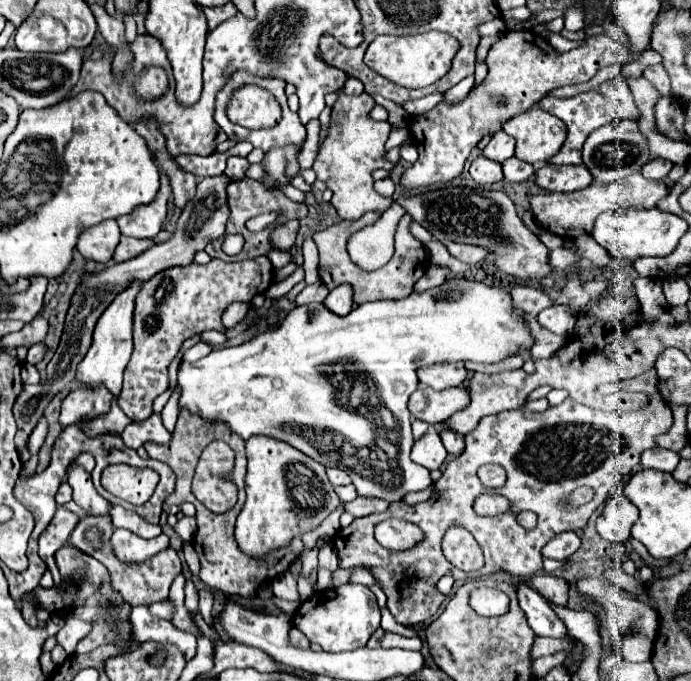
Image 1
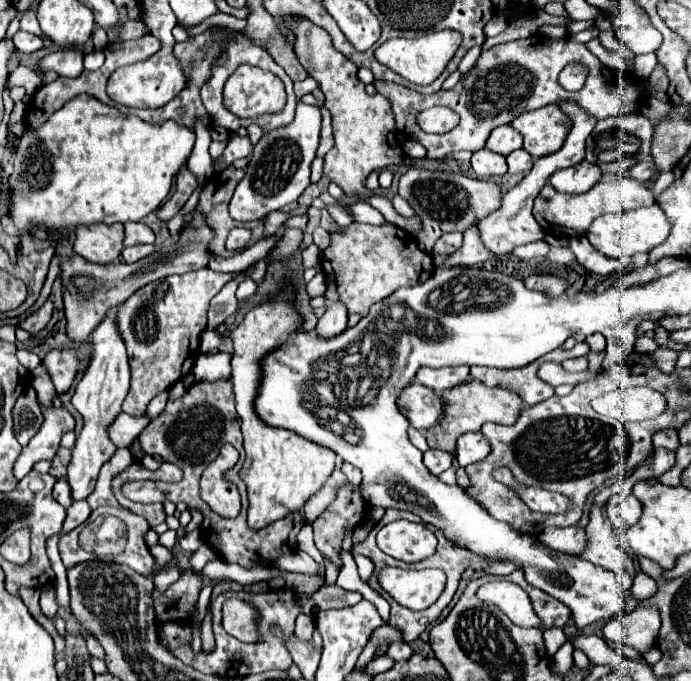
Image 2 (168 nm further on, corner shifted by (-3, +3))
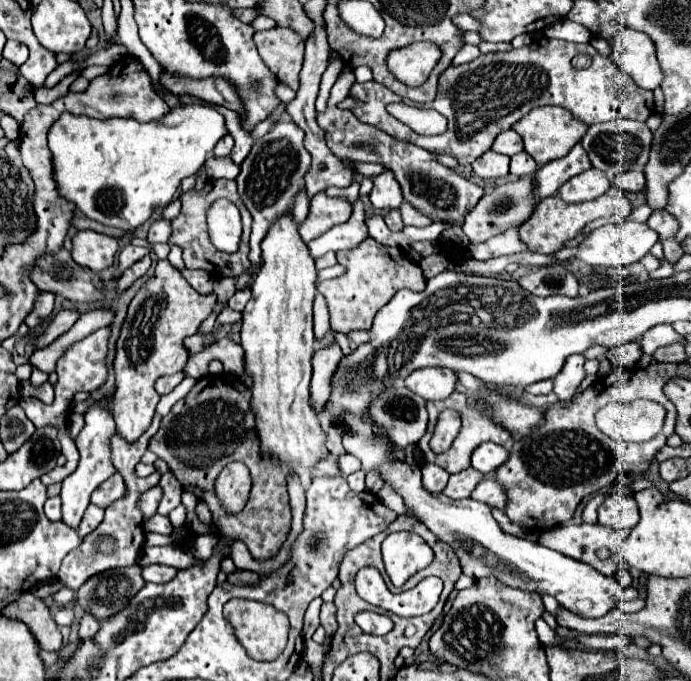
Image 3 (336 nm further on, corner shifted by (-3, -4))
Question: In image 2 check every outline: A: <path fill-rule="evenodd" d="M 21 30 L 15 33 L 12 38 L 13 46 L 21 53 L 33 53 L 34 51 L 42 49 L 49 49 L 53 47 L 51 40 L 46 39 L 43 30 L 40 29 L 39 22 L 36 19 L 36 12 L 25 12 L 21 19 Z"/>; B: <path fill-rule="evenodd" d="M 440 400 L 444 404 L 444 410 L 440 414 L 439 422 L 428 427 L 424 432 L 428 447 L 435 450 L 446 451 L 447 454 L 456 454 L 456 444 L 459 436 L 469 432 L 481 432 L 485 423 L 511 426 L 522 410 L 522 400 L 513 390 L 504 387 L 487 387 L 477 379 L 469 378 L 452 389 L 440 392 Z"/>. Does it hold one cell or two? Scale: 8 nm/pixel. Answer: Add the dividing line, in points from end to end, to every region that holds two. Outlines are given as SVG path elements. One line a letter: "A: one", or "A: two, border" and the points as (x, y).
A: two, border (21, 30), (39, 36), (44, 46)
B: one

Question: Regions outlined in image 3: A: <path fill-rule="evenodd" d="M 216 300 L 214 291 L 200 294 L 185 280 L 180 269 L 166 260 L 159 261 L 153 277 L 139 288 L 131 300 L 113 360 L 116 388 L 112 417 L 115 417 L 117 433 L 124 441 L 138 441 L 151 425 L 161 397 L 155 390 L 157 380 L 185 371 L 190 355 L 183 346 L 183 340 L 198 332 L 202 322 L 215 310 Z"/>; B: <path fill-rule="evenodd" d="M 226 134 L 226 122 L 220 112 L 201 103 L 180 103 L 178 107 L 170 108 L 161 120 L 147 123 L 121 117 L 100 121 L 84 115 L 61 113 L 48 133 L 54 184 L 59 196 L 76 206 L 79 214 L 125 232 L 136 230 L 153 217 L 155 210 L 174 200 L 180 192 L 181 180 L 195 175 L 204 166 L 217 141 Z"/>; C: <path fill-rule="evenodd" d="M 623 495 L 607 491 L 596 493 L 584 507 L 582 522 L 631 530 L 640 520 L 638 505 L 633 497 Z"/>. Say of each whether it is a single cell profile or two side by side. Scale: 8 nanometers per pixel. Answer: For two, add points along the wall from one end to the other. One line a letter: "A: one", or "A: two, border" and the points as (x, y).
A: one
B: one
C: two, border (609, 493), (598, 506), (598, 522)

